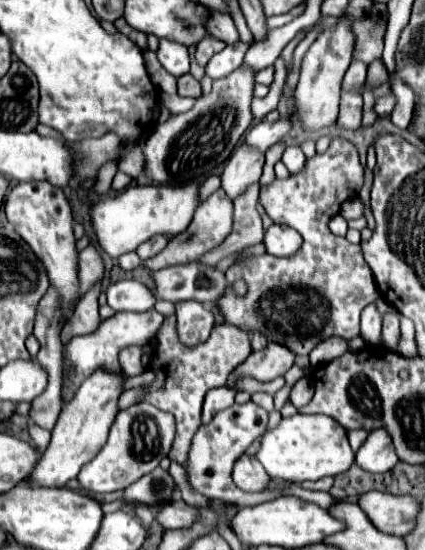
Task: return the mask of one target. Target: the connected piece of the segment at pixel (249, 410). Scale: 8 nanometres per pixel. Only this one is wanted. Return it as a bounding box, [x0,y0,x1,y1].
[185,401,267,507]

